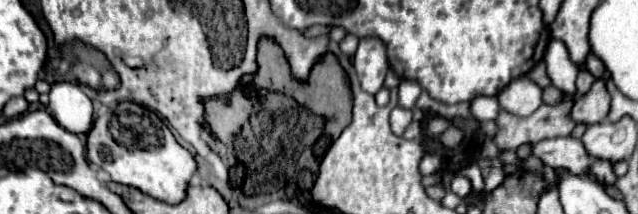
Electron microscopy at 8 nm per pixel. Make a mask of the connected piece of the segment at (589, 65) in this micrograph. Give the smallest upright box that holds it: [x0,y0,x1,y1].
[585,53,609,81]

